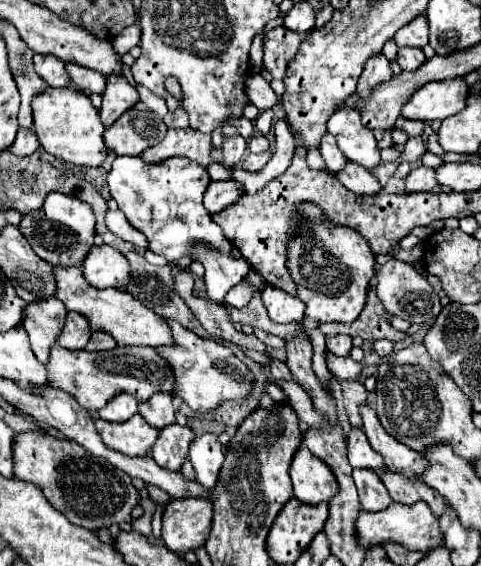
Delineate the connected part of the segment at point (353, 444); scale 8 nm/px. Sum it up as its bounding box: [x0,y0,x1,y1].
[347,428,385,472]

